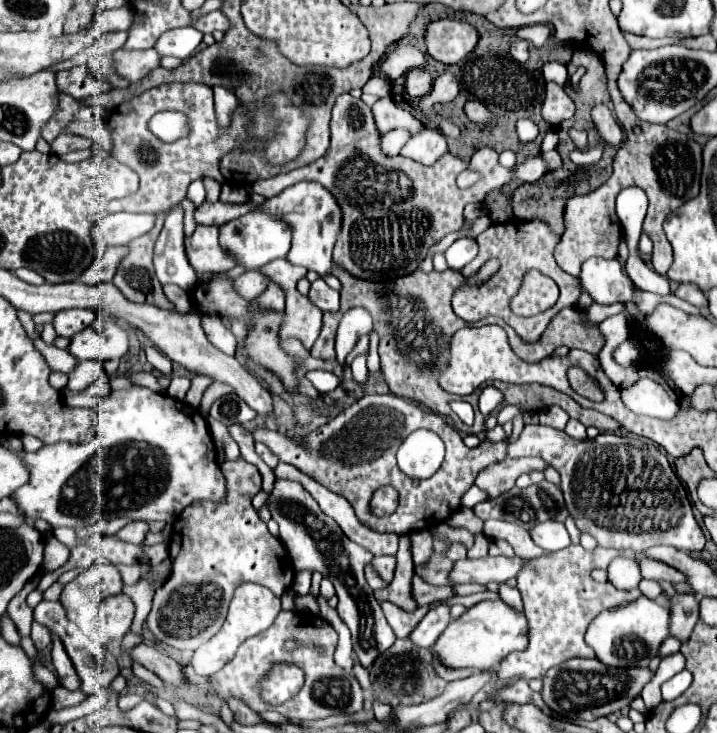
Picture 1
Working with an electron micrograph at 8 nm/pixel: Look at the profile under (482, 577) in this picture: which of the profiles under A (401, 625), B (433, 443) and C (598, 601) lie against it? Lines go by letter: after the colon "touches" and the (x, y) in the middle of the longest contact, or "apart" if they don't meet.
A: apart
B: apart
C: touches (522, 569)

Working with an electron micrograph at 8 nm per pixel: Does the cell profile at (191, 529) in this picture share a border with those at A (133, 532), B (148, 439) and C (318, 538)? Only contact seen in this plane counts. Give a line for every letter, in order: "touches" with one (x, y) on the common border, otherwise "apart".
A: apart
B: touches (207, 499)
C: touches (287, 553)

